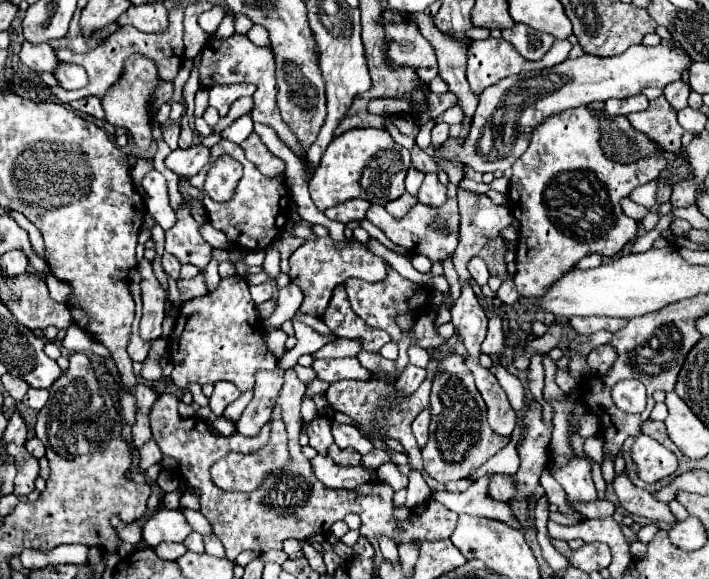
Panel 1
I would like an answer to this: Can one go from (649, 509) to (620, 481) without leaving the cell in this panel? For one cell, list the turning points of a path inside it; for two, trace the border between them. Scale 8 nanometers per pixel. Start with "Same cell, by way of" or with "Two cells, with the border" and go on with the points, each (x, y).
Same cell, by way of (636, 498)

